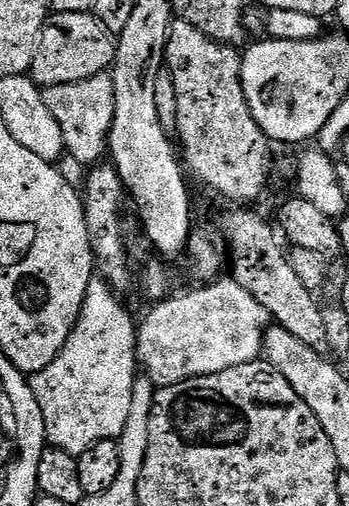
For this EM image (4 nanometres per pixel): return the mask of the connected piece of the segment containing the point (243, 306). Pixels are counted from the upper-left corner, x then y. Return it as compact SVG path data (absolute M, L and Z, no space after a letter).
M218 277L186 295L166 297L152 306L137 329L137 362L158 388L179 385L196 375L223 373L223 369L262 358L270 315L232 277Z

